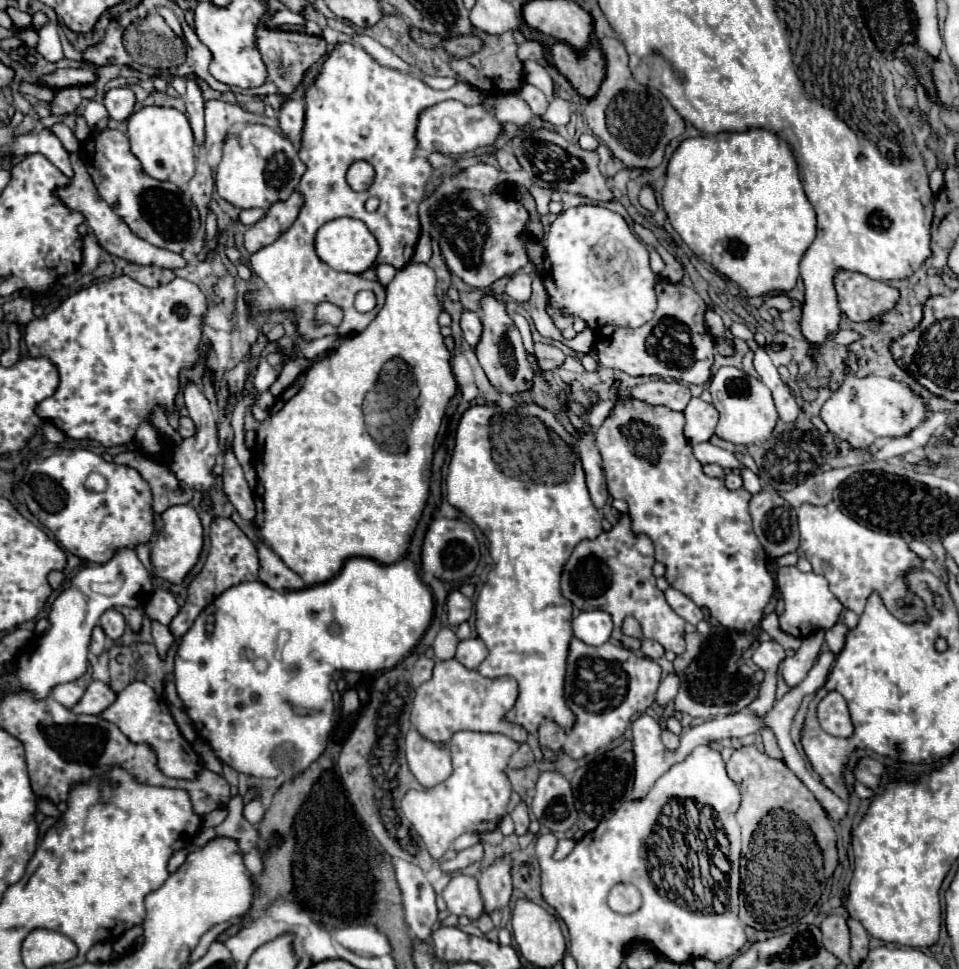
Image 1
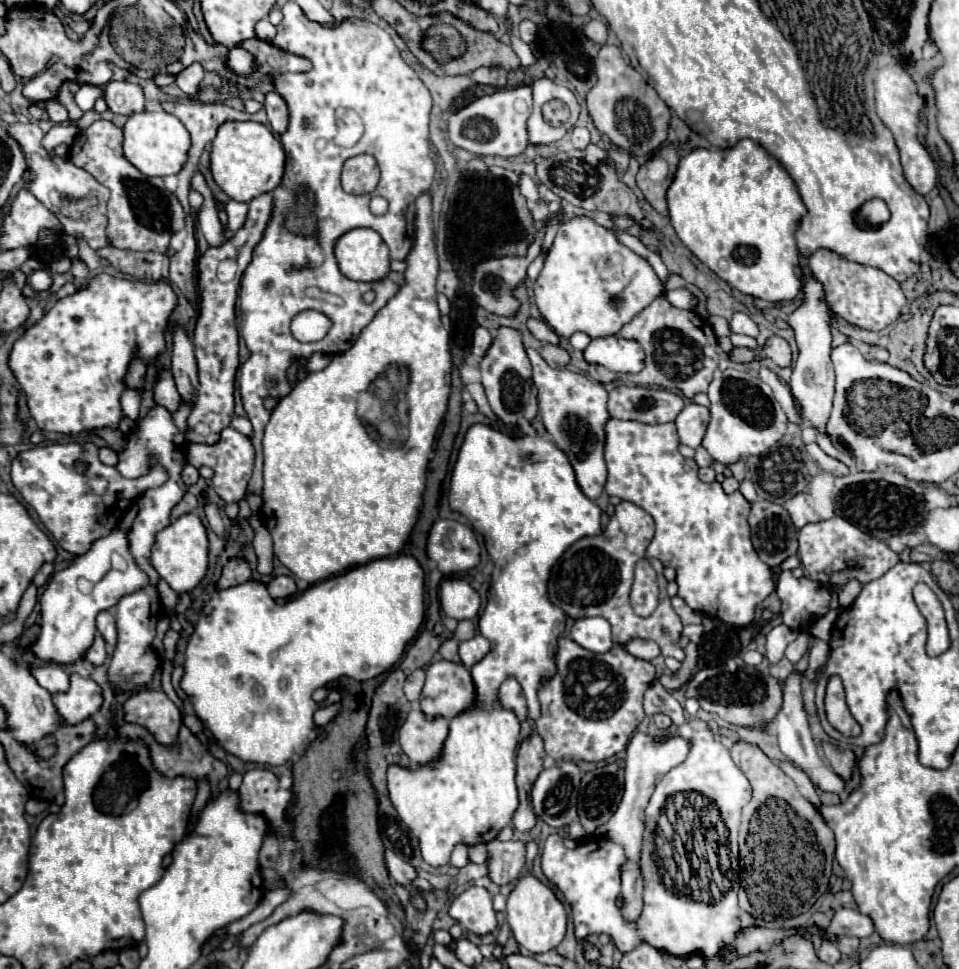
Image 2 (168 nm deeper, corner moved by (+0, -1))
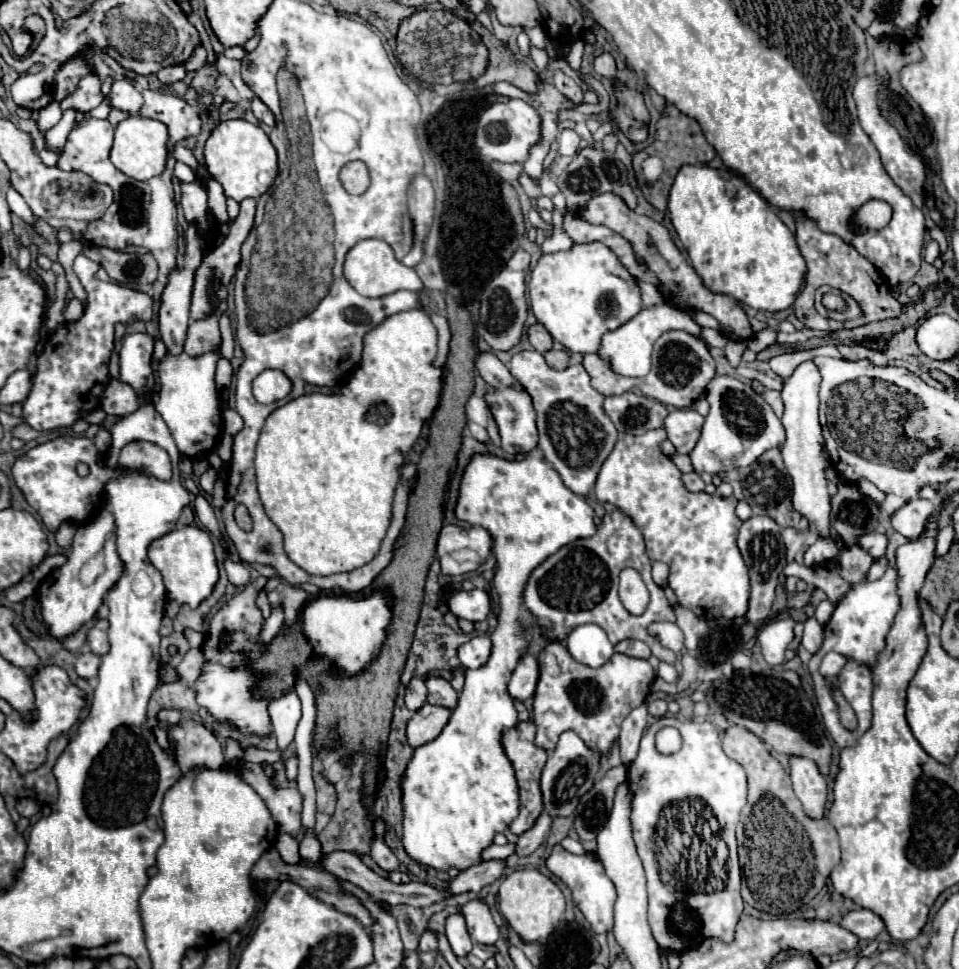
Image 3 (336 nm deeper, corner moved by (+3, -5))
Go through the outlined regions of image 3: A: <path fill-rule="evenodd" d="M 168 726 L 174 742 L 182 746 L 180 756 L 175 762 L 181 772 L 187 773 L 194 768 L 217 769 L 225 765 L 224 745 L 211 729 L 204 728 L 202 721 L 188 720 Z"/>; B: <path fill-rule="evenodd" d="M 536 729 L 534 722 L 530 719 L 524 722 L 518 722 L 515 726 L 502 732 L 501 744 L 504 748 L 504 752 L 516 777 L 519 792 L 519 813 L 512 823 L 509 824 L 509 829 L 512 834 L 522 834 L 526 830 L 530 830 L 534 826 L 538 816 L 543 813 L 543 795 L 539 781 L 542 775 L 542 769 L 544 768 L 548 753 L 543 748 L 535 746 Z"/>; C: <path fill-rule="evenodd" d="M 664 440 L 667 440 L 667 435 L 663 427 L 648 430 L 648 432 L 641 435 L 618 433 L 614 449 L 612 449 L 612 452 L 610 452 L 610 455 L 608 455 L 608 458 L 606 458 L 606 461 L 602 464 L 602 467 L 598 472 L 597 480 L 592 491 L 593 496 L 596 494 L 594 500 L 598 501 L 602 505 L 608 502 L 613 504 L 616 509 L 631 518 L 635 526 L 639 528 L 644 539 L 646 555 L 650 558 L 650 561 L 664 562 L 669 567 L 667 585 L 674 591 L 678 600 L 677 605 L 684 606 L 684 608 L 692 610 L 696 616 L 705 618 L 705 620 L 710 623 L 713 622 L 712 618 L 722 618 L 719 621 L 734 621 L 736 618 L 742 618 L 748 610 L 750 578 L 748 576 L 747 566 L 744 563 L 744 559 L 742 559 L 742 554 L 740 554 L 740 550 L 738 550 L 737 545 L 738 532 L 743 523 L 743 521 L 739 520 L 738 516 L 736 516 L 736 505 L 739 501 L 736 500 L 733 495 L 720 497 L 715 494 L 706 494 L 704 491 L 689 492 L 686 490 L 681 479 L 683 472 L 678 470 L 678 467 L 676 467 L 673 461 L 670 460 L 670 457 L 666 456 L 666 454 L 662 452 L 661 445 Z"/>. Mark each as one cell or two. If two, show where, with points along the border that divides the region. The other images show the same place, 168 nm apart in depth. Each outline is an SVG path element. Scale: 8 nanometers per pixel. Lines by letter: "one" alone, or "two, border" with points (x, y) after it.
A: one
B: one
C: one

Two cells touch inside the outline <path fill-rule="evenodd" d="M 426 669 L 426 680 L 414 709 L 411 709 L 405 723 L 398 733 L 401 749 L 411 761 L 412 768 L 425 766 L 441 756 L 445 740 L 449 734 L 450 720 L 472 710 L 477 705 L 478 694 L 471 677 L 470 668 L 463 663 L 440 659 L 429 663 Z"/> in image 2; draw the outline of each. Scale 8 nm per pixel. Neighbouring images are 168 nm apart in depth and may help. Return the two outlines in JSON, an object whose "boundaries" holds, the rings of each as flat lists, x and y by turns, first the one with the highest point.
{"boundaries":[[[440,659,429,663,426,669,426,680,417,704,427,719,445,718,453,720,459,714,472,710,477,705,478,694,471,677,470,668,463,663]],[[415,705,414,709,411,709,405,723,399,729,398,742,404,754,411,761,412,768,430,764,441,756,441,751,443,751,445,740,447,740,449,734,449,723,450,721,445,720,445,718,425,718,419,705]]]}

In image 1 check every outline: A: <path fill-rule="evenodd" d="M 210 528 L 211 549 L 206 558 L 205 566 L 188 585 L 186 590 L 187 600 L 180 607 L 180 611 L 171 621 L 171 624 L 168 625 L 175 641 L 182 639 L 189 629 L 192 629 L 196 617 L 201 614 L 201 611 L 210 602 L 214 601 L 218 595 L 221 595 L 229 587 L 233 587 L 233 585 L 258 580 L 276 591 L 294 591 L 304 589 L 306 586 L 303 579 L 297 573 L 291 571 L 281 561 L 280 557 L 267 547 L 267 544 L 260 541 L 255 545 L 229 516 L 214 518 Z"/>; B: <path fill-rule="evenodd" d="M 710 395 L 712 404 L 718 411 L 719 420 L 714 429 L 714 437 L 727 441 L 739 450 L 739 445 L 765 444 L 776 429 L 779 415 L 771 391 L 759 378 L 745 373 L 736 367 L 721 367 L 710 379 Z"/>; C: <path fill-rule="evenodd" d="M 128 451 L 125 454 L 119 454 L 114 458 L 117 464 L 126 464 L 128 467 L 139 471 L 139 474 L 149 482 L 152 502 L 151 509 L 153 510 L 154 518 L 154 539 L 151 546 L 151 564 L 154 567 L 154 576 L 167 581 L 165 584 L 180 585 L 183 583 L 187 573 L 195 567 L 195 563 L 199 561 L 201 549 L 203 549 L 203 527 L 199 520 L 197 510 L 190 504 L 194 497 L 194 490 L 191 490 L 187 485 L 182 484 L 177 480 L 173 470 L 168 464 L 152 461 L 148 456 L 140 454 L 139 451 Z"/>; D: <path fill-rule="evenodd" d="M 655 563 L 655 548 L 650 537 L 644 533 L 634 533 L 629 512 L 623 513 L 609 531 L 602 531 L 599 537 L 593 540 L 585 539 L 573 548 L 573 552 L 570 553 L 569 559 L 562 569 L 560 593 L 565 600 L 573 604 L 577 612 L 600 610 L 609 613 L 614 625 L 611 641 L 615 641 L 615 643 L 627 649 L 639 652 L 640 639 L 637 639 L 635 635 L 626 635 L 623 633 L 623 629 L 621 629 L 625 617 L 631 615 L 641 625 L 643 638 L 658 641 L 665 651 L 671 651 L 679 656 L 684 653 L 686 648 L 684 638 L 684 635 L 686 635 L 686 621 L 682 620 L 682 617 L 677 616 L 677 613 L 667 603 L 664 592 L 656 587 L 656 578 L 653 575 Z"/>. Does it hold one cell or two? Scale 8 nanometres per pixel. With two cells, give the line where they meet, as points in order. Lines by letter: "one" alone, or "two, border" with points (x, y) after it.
A: two, border (256, 545), (259, 561), (258, 579)
B: one
C: two, border (189, 504), (173, 504), (161, 516), (161, 529), (155, 537)
D: one

